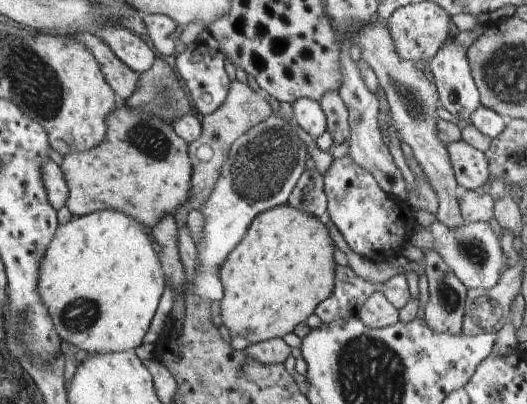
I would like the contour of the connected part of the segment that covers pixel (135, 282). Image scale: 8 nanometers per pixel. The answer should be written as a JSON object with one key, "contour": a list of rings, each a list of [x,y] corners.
{"contour":[[[103,210],[84,216],[74,216],[71,221],[59,227],[53,243],[49,245],[41,259],[41,268],[38,271],[38,292],[42,297],[43,305],[46,305],[47,311],[50,313],[51,319],[54,322],[54,328],[62,340],[75,345],[79,349],[89,351],[89,353],[99,354],[135,350],[136,347],[143,343],[143,337],[145,337],[145,333],[149,329],[153,315],[155,315],[155,310],[165,289],[166,281],[158,253],[153,250],[149,237],[141,231],[141,227],[143,227],[143,224],[139,223],[135,218],[117,210]]]}

